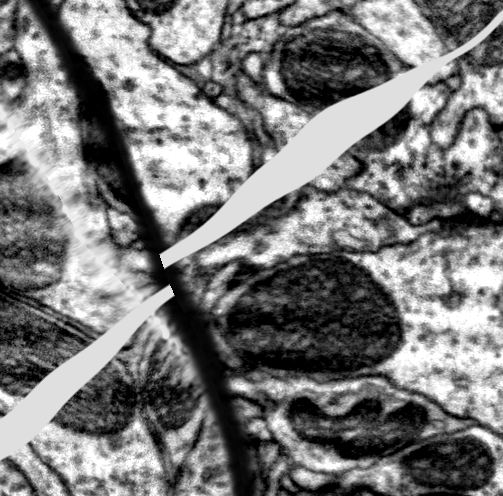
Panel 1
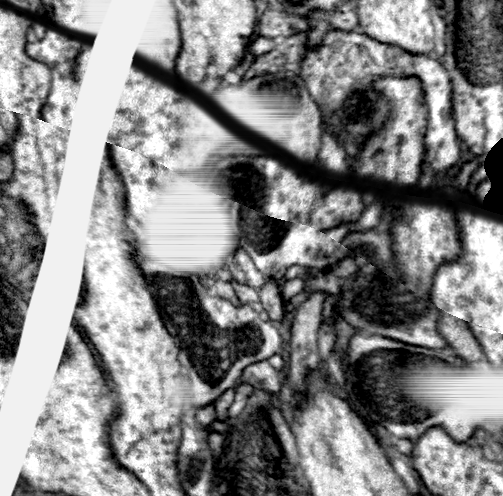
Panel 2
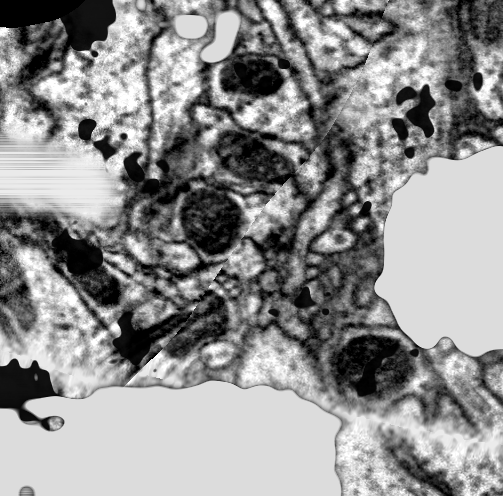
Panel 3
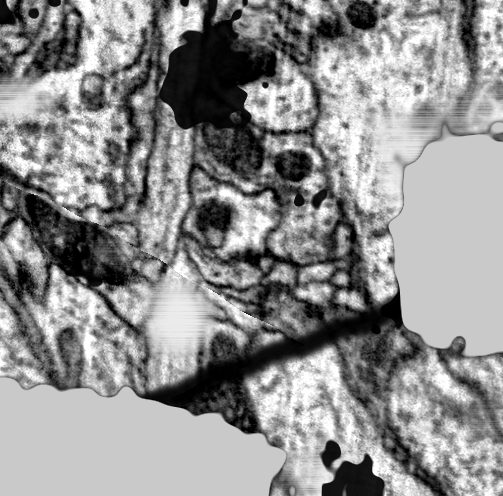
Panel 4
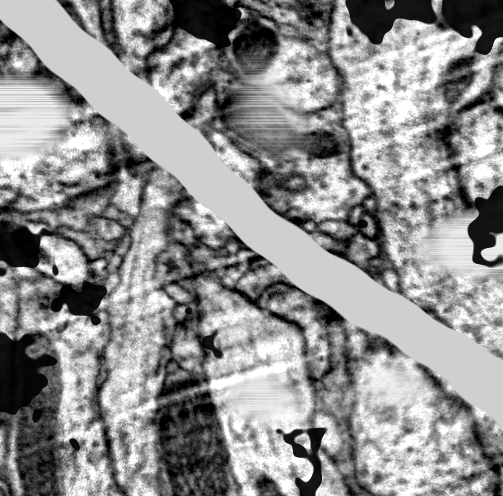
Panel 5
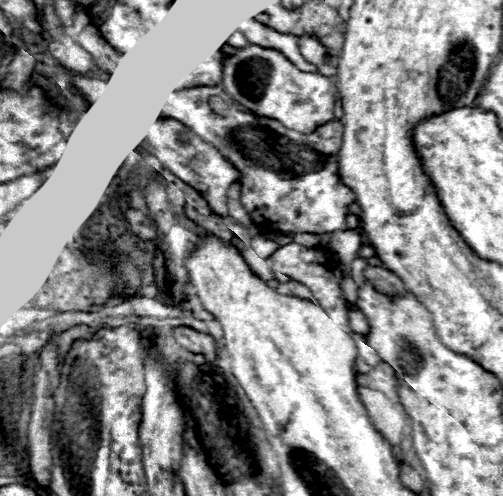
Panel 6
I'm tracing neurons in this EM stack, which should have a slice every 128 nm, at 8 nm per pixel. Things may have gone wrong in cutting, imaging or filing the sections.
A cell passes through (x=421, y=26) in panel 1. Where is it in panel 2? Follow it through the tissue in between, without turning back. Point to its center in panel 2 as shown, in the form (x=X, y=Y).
(x=399, y=13)

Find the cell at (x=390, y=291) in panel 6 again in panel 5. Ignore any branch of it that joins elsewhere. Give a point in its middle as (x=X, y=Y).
(x=391, y=280)

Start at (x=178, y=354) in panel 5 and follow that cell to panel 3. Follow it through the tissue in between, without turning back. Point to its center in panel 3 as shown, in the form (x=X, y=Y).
(x=218, y=355)

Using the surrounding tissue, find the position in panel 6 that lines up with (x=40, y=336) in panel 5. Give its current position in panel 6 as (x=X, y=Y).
(x=85, y=348)

